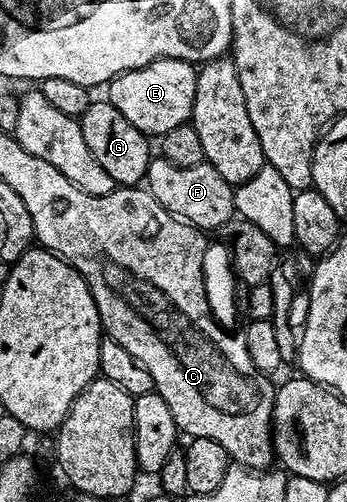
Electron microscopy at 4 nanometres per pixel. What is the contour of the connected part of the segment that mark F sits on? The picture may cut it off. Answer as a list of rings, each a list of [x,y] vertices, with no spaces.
[[[158,156],[152,157],[147,169],[145,186],[157,200],[157,204],[161,204],[161,208],[165,208],[174,218],[180,218],[182,222],[189,223],[189,225],[194,226],[200,232],[208,232],[207,230],[222,231],[227,223],[232,221],[237,214],[235,190],[228,182],[221,180],[221,172],[217,172],[217,168],[213,168],[206,160],[193,168],[177,168],[173,164],[169,164],[169,160]]]

